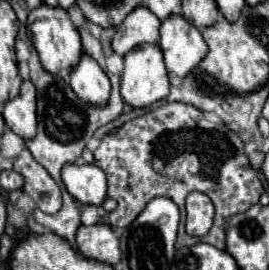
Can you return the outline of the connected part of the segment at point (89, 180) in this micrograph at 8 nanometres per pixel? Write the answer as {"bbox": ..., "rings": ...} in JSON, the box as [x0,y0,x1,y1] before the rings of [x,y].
{"bbox":[62,164,106,206],"rings":[[[66,164],[62,168],[62,182],[82,204],[102,206],[106,198],[106,174],[94,164]]]}

